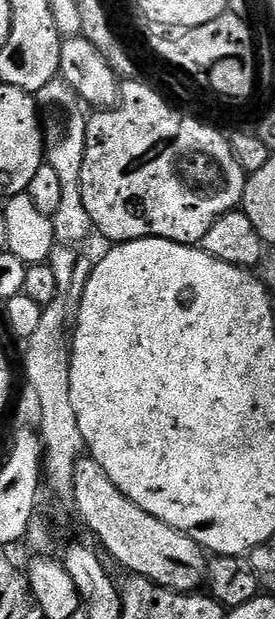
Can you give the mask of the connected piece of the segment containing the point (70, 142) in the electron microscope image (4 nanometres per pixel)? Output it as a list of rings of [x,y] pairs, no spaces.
[[[64,81],[45,85],[45,89],[37,93],[37,102],[45,116],[45,161],[61,180],[61,205],[57,213],[51,216],[55,226],[55,242],[59,245],[80,245],[93,231],[85,201],[81,201],[81,165],[85,161],[88,116],[83,115],[80,98]]]

